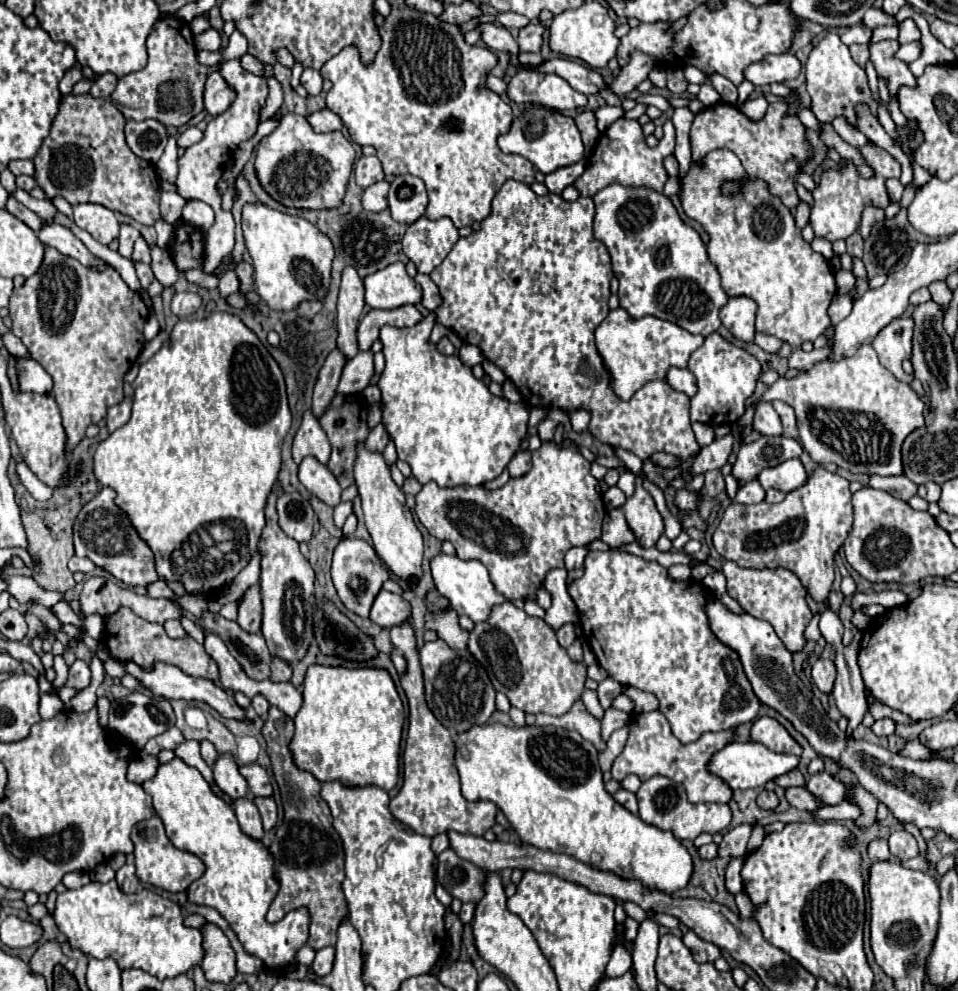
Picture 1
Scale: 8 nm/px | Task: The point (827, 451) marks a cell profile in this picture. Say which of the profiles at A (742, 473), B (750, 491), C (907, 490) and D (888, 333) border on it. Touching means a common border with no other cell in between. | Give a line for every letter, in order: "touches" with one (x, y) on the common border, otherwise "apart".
A: touches (800, 444)
B: apart
C: touches (885, 475)
D: touches (879, 359)

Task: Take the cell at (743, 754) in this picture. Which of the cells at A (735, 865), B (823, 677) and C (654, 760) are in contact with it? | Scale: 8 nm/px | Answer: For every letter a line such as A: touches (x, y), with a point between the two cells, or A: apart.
A: apart
B: apart
C: touches (713, 773)

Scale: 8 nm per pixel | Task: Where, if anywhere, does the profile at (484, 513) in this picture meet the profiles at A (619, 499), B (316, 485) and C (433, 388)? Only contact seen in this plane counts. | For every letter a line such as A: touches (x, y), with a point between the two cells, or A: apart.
A: touches (603, 501)
B: apart
C: touches (452, 486)

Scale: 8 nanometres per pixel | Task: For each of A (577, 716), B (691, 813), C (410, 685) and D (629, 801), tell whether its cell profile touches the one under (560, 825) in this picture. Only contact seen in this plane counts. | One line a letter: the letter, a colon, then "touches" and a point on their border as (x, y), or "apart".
A: touches (573, 730)
B: touches (658, 827)
C: touches (460, 782)
D: touches (623, 806)

